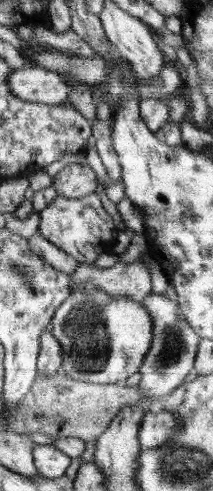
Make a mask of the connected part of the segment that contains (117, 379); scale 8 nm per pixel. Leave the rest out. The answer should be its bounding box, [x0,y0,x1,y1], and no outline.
[51,281,153,384]

